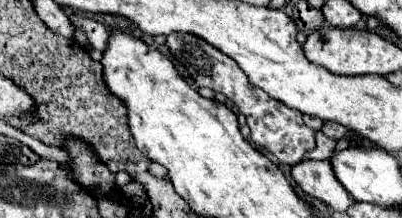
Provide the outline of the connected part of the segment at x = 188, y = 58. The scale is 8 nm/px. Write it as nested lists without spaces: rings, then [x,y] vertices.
[[[171,34],[167,36],[165,44],[169,52],[187,68],[187,72],[191,74],[197,86],[211,88],[213,92],[223,92],[227,100],[239,108],[239,112],[247,118],[247,126],[251,128],[251,136],[249,136],[251,144],[267,150],[279,162],[289,166],[297,164],[307,150],[315,148],[317,132],[303,122],[303,116],[297,110],[283,106],[283,102],[263,94],[257,86],[251,86],[243,70],[239,70],[239,66],[235,66],[235,62],[231,62],[231,58],[227,58],[223,52],[211,48],[207,42],[191,34]]]

